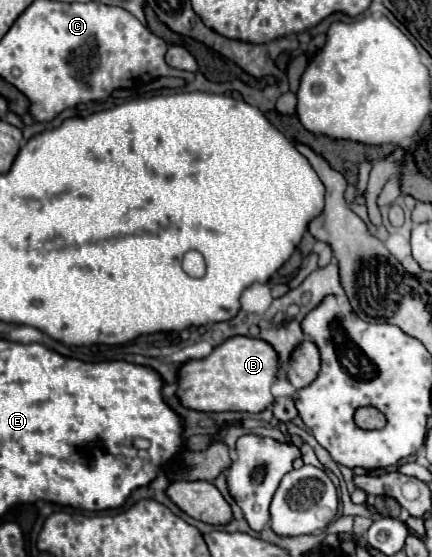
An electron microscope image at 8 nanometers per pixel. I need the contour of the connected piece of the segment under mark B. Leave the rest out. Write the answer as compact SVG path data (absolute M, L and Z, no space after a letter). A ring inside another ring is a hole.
M230 337L204 359L186 361L178 371L178 399L194 411L248 411L258 413L272 405L270 385L278 371L276 351L260 339Z

